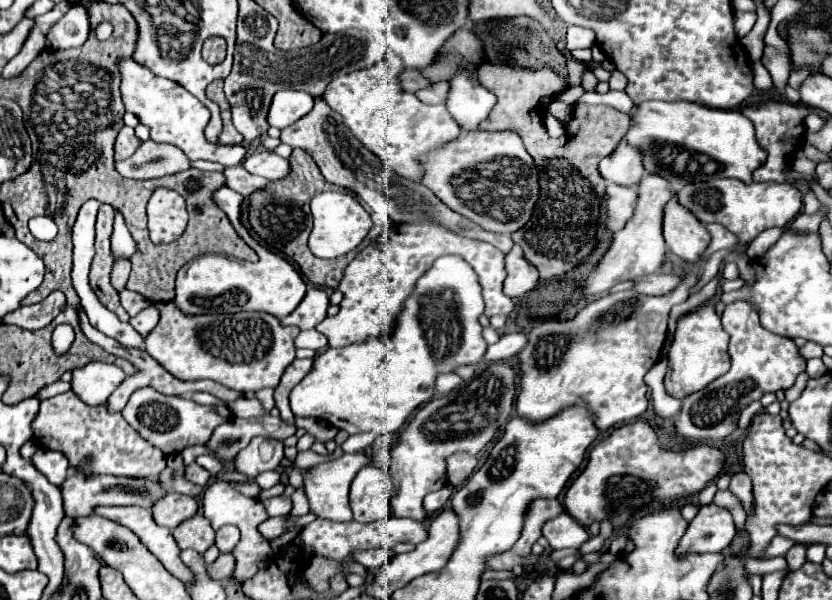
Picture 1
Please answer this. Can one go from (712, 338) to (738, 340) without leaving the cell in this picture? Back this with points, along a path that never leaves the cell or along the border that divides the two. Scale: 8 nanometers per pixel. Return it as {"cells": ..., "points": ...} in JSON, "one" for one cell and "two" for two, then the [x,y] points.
{"cells":"two","points":[[682,399],[695,392],[699,392],[699,390],[703,390],[711,382],[714,382],[730,370],[729,337],[727,332],[723,330],[721,316]]}

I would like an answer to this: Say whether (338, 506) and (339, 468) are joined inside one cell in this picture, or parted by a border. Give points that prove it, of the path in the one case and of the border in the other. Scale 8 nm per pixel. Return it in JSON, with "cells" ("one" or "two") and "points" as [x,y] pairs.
{"cells":"one","points":[[328,488]]}

